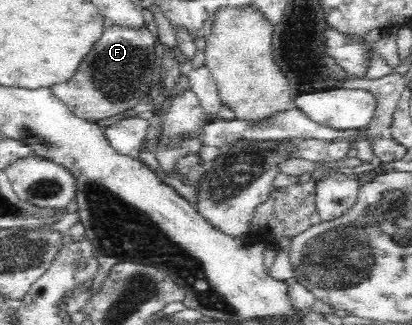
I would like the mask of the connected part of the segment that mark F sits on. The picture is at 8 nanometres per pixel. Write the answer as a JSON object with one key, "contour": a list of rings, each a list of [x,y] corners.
{"contour":[[[114,24],[103,28],[100,38],[81,60],[77,71],[68,79],[53,83],[48,88],[76,117],[90,123],[100,123],[131,110],[136,103],[146,100],[155,75],[155,41],[157,38],[143,25],[140,28],[121,27]]]}

